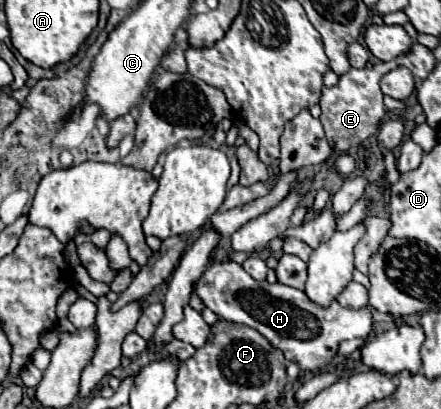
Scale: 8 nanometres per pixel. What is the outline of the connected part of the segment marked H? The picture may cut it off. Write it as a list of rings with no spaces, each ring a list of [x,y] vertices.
[[[216,261],[198,279],[196,293],[202,303],[226,321],[238,321],[258,329],[276,349],[282,349],[288,361],[296,361],[302,371],[326,367],[334,357],[338,343],[344,339],[366,339],[372,331],[372,317],[368,309],[348,309],[338,301],[322,309],[314,305],[304,291],[286,285],[270,285],[268,281],[254,281],[242,265],[234,261]]]

